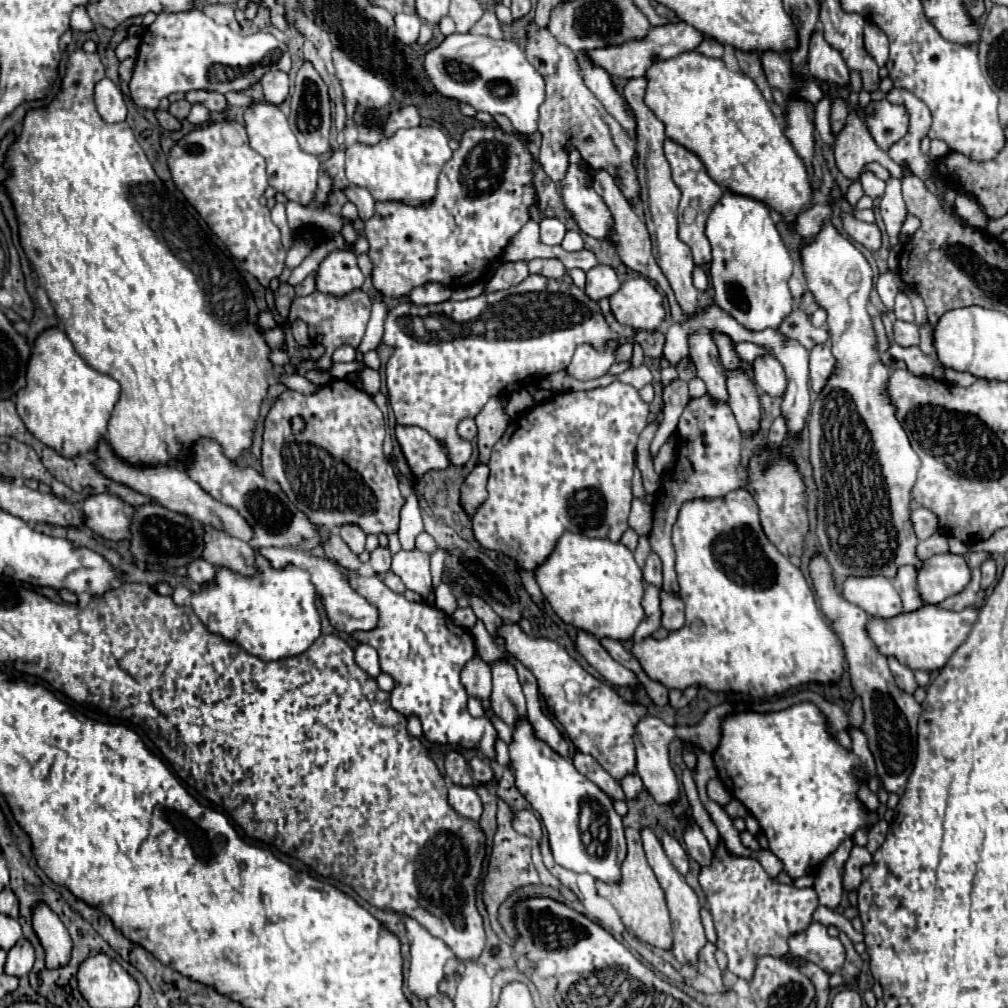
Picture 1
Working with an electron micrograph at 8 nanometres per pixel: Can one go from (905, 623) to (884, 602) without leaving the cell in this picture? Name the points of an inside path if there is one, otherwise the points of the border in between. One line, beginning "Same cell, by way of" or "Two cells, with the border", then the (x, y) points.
Two cells, with the border (871, 617), (877, 619), (892, 619), (905, 612)

